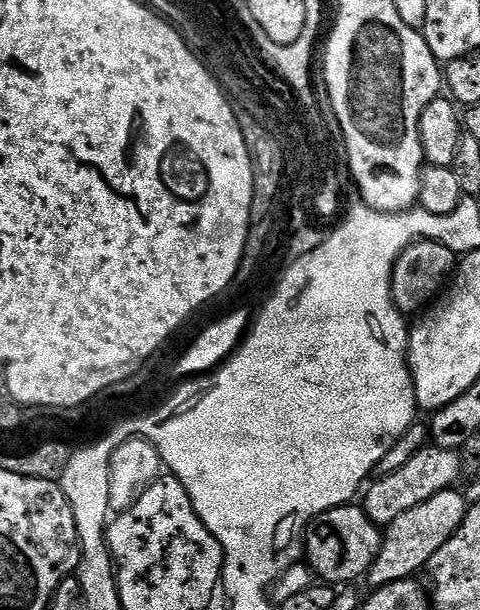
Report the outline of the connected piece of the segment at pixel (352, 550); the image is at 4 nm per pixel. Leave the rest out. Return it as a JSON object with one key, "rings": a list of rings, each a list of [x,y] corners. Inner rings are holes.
{"rings":[[[360,505],[336,506],[309,523],[303,539],[303,558],[322,583],[353,584],[356,578],[368,575],[375,556],[379,556],[382,537],[382,527],[373,523]]]}

